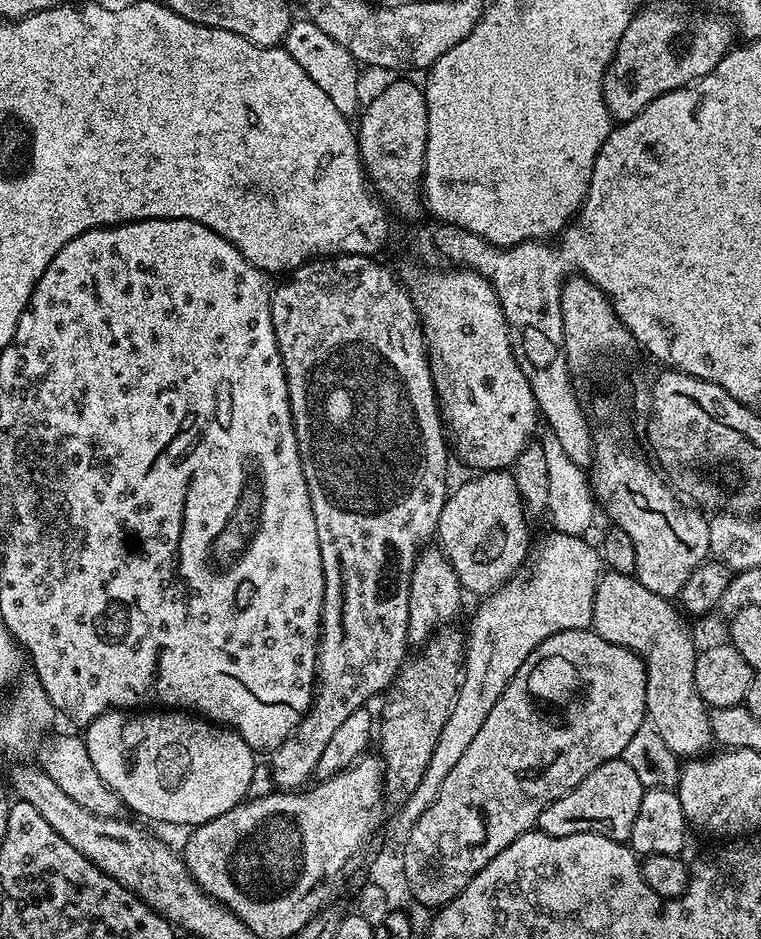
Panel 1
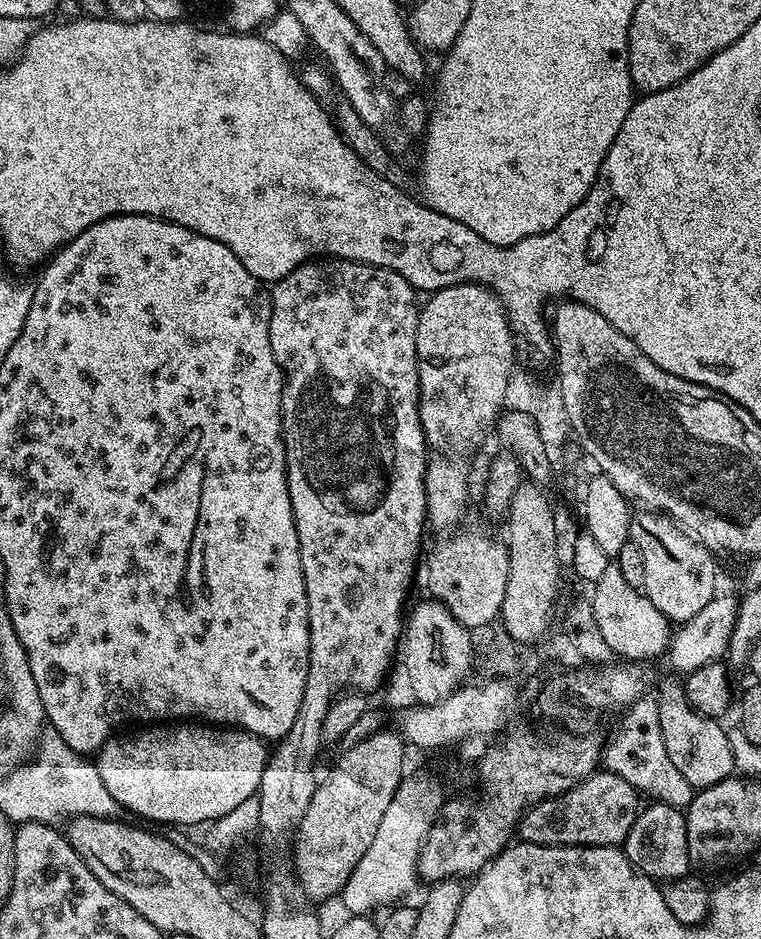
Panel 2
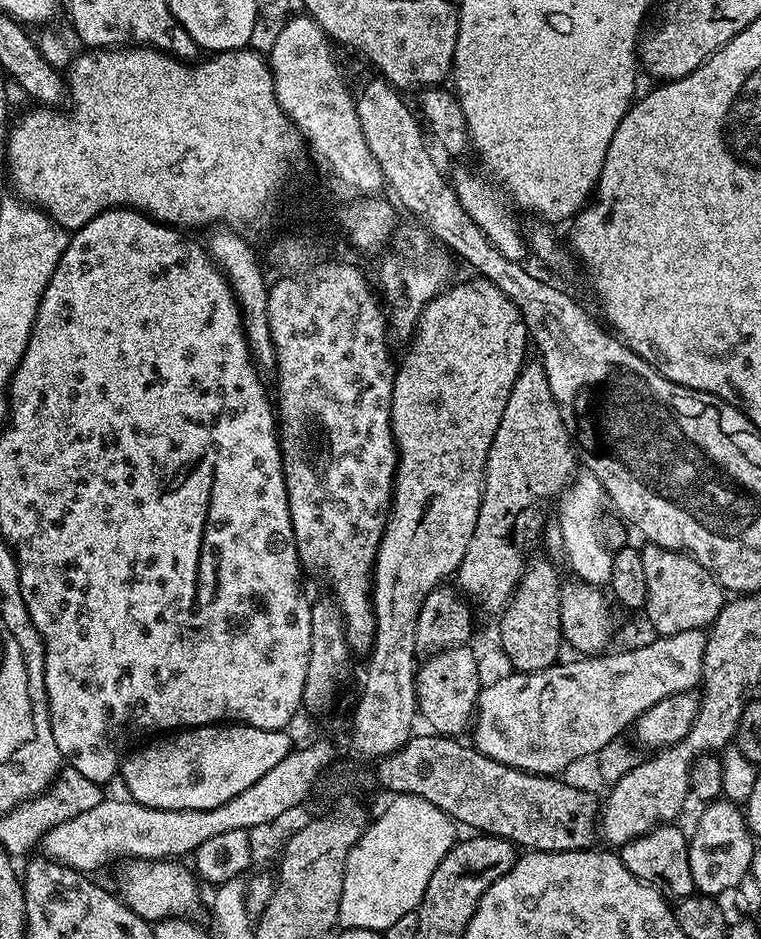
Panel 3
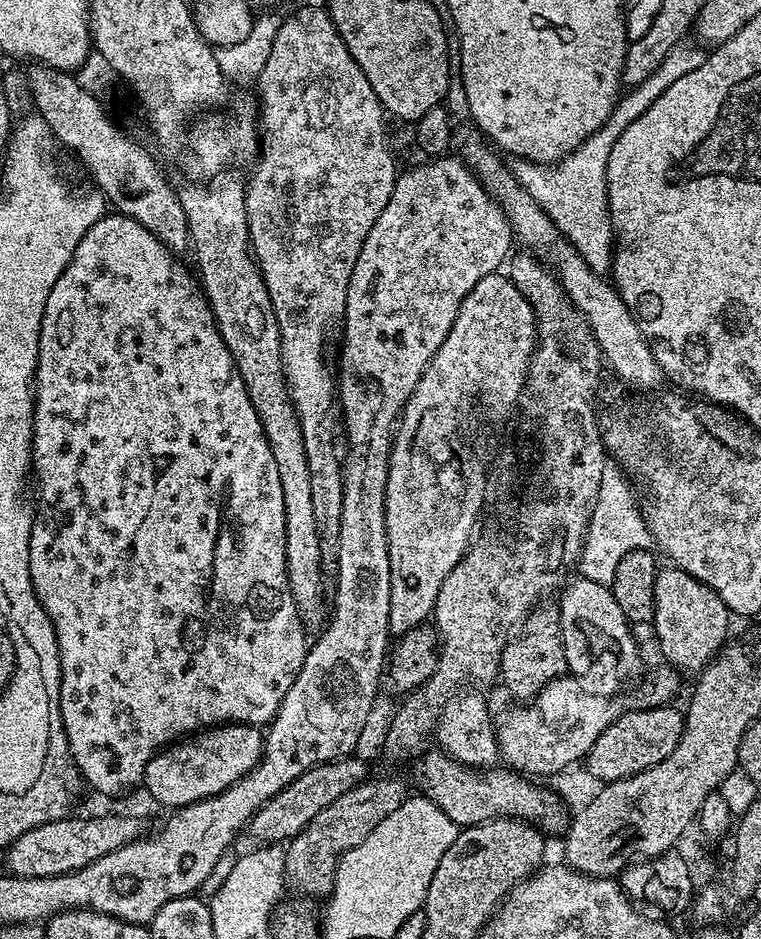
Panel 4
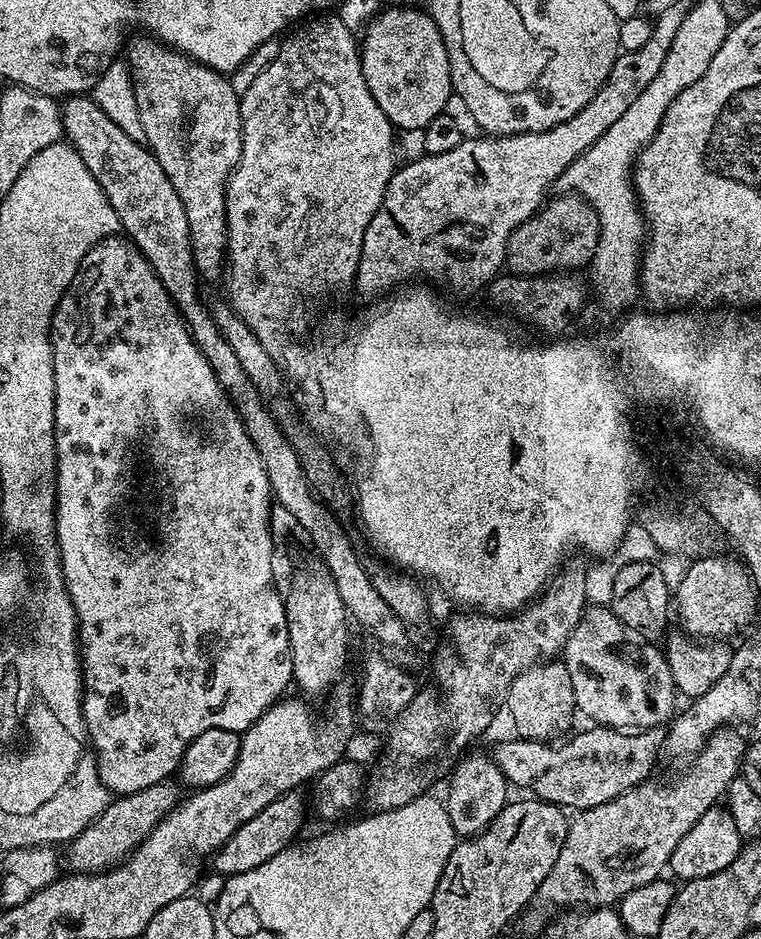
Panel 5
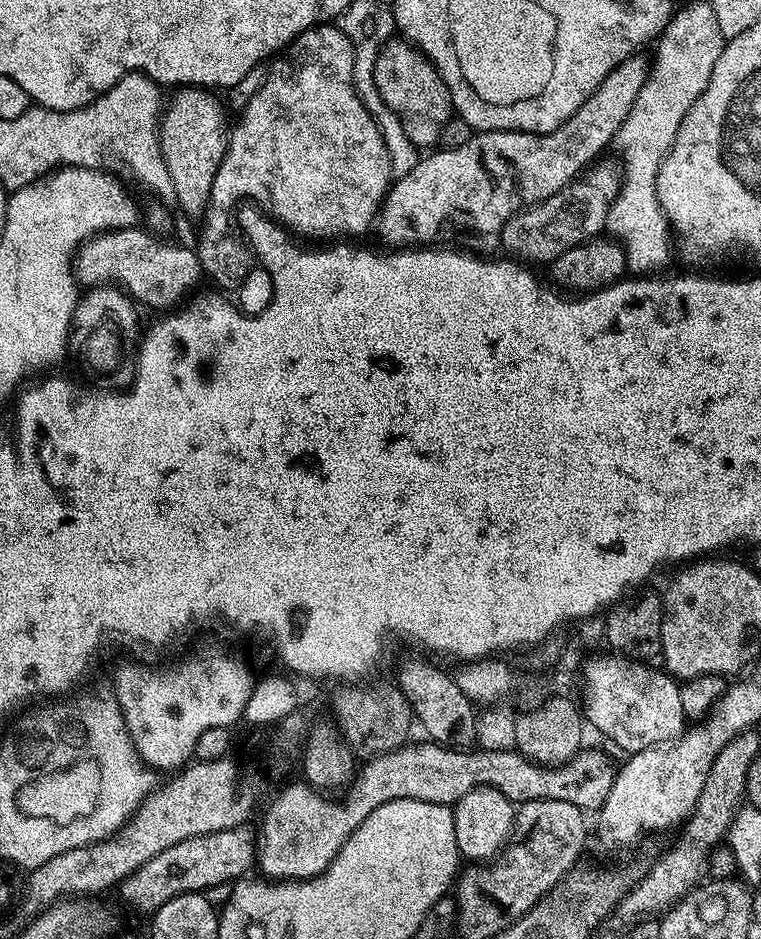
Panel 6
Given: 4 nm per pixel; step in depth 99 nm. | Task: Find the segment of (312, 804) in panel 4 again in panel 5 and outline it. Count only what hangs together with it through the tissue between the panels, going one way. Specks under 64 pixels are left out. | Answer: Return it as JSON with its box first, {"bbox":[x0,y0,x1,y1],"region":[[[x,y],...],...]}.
{"bbox":[214,791,304,878],"region":[[[299,791],[287,792],[285,796],[280,796],[274,802],[270,802],[266,810],[254,814],[250,822],[243,824],[223,846],[216,849],[214,853],[215,871],[225,878],[234,874],[242,874],[246,870],[254,870],[254,866],[262,866],[262,862],[270,862],[270,858],[274,858],[274,854],[278,854],[283,848],[293,847],[295,840],[292,839],[299,834],[300,827],[304,824],[304,800],[300,795]]]}

